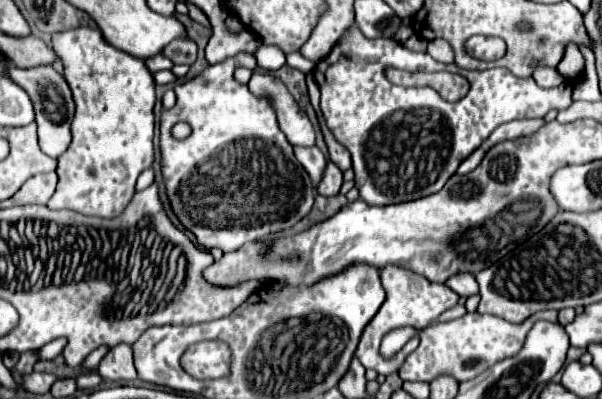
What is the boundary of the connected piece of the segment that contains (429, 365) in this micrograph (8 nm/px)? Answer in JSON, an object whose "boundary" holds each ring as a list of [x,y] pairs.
{"boundary":[[[538,311],[520,325],[506,323],[504,319],[498,319],[494,315],[480,315],[480,313],[466,313],[464,317],[448,323],[434,323],[418,331],[420,345],[406,357],[398,373],[402,381],[432,381],[442,373],[448,373],[458,381],[472,379],[474,375],[478,375],[478,371],[518,353],[524,345],[528,331],[538,319],[558,323],[558,311]]]}

